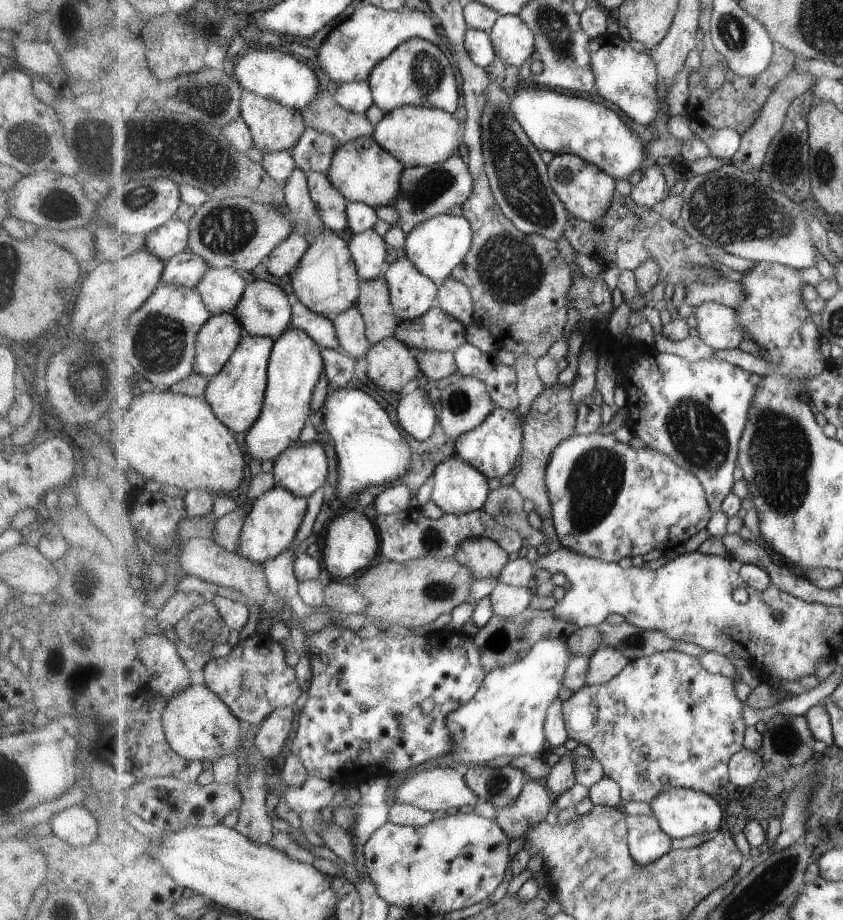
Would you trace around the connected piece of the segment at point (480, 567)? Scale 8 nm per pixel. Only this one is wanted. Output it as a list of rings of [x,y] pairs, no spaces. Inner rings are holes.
[[[471,538],[463,540],[456,560],[459,564],[471,568],[477,579],[499,579],[503,568],[509,563],[509,554],[491,538]]]

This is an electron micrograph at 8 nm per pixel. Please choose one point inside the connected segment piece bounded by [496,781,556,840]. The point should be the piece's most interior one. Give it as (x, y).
(536, 802)

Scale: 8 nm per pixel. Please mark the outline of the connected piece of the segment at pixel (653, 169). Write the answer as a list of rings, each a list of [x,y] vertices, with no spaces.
[[[651,165],[632,188],[630,196],[633,198],[633,202],[639,204],[641,208],[660,209],[663,200],[668,197],[667,190],[669,190],[669,186],[667,186],[667,178],[663,174],[663,168]]]

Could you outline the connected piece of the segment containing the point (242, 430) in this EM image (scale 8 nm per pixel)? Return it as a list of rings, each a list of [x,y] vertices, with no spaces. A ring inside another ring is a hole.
[[[246,334],[239,348],[235,348],[235,354],[227,368],[223,368],[223,372],[211,379],[211,384],[205,392],[205,399],[211,404],[219,420],[240,438],[259,422],[259,416],[262,415],[274,342],[271,338]]]

